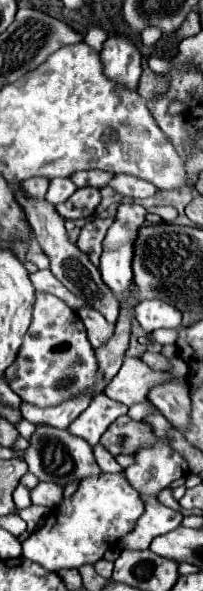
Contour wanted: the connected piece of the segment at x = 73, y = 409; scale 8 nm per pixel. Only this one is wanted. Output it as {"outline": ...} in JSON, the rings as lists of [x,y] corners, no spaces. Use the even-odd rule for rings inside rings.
{"outline":[[[68,400],[68,404],[60,404],[56,408],[30,408],[28,404],[20,406],[22,416],[34,426],[52,426],[66,430],[86,408],[90,400]]]}

